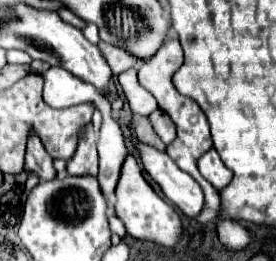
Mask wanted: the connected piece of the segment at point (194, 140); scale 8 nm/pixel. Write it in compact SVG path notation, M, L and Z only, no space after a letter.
M168 39L168 41L158 49L158 53L156 53L150 61L146 61L146 63L140 65L140 69L138 69L138 83L156 97L158 107L160 107L164 113L168 113L168 117L174 121L174 125L176 125L176 139L166 147L166 151L170 151L170 157L178 163L178 167L180 167L182 171L190 173L190 175L200 183L200 187L202 187L202 191L204 191L204 205L206 205L206 207L204 207L204 211L196 217L196 221L198 221L198 223L208 223L208 221L214 219L214 215L218 213L220 197L218 197L218 191L216 191L214 187L210 187L210 185L206 183L206 179L200 175L200 171L198 171L198 159L200 159L200 155L204 155L206 151L212 149L212 139L210 139L210 129L208 129L206 115L202 113L202 109L198 107L198 103L192 101L192 99L188 99L188 97L184 97L184 95L180 95L180 93L176 91L176 87L172 85L172 75L174 75L174 71L180 67L182 59L184 59L184 57L182 57L182 47L180 47L178 39Z

